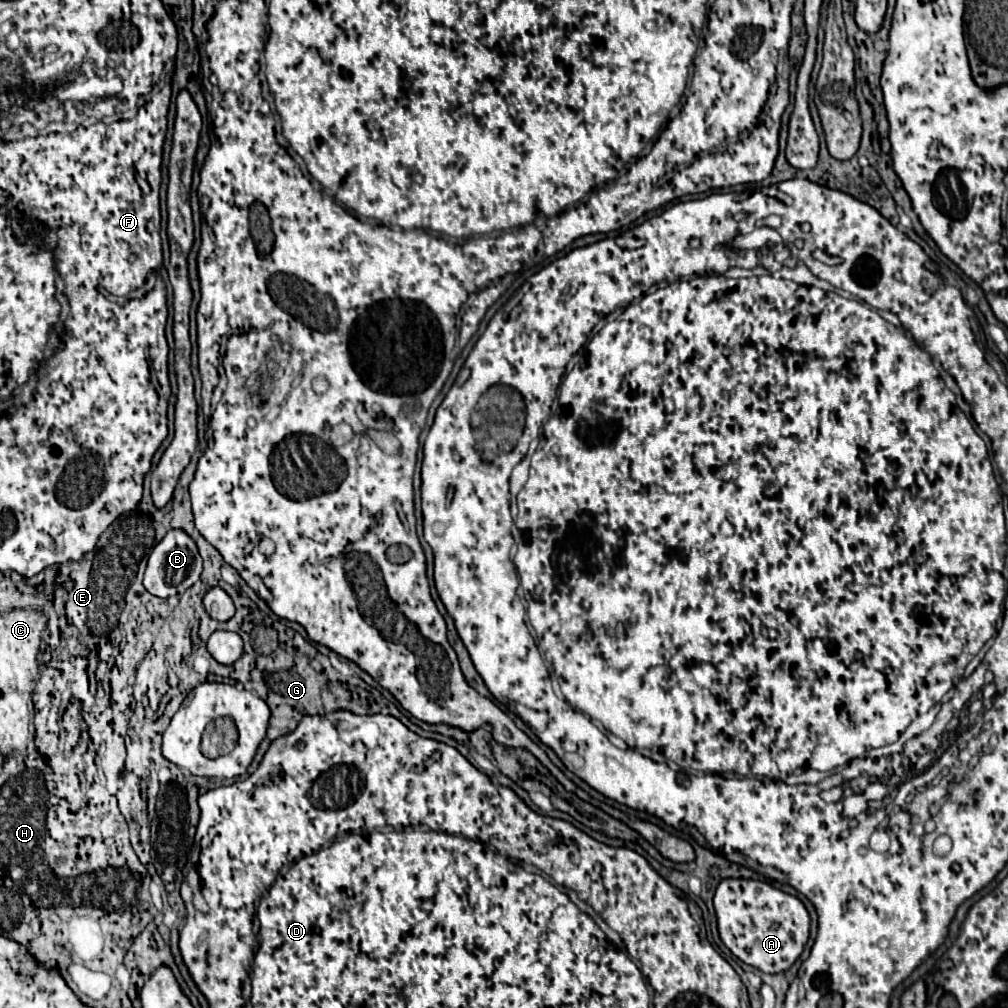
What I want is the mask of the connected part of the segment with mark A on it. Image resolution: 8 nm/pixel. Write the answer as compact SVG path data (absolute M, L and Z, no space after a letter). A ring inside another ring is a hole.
M724 879L714 895L718 931L724 945L746 965L762 973L786 971L802 953L808 933L810 915L798 897L782 893L764 881Z

